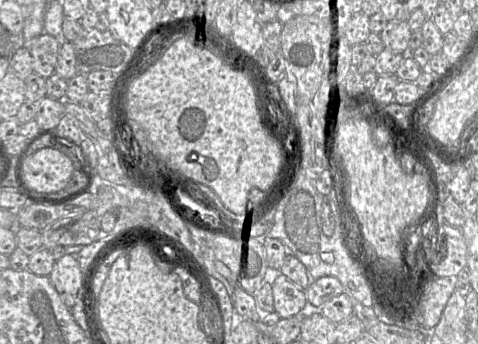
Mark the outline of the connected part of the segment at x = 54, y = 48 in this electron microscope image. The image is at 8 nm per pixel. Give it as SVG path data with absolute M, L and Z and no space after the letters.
M43 33L30 41L26 47L32 58L34 73L48 78L55 74L61 43L53 36Z

